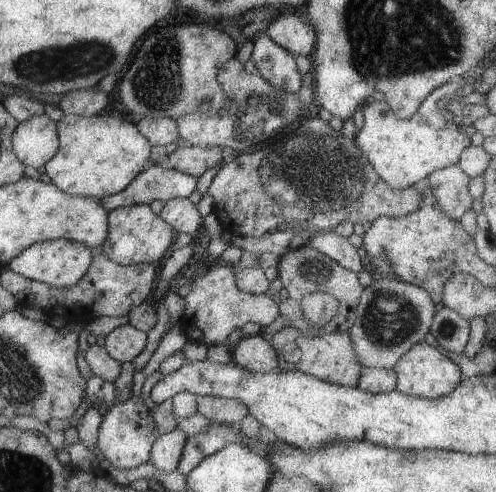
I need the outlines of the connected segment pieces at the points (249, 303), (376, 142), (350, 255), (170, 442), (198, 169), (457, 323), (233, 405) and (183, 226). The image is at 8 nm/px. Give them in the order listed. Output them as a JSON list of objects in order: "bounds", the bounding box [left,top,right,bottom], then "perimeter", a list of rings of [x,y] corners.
[{"bounds":[179,264,278,346],"perimeter":[[[211,264],[198,277],[188,280],[191,288],[182,298],[184,309],[180,314],[179,327],[189,341],[205,343],[207,346],[227,343],[227,336],[235,328],[247,322],[262,327],[270,324],[278,314],[278,304],[267,294],[241,292],[234,281],[234,272],[227,266]]]},{"bounds":[353,79,470,190],"perimeter":[[[454,79],[434,88],[409,119],[398,119],[383,101],[373,100],[362,107],[364,123],[353,139],[387,186],[395,190],[410,187],[430,172],[458,162],[461,152],[470,145],[469,137],[443,118],[437,102],[443,98],[457,98],[461,85]]]},{"bounds":[310,231,363,273],"perimeter":[[[325,231],[318,236],[315,235],[310,240],[310,246],[332,258],[339,266],[352,270],[354,273],[363,270],[357,249],[346,238],[333,231]]]},{"bounds":[149,429,188,472],"perimeter":[[[179,429],[160,434],[153,441],[150,448],[149,462],[159,472],[176,470],[182,446],[188,436]]]},{"bounds":[165,145,223,178],"perimeter":[[[190,145],[172,152],[165,165],[197,178],[205,170],[218,166],[220,162],[223,162],[220,148]]]},{"bounds":[428,307,469,354],"perimeter":[[[447,307],[434,313],[428,330],[441,350],[455,352],[455,354],[463,352],[468,341],[469,331],[468,321]]]},{"bounds":[196,395,248,427],"perimeter":[[[211,395],[196,396],[196,411],[210,423],[227,423],[234,427],[248,414],[248,408],[241,401]]]},{"bounds":[158,197,203,237],"perimeter":[[[175,197],[165,201],[158,215],[177,232],[186,232],[194,237],[200,233],[203,217],[198,213],[196,205],[187,197]]]}]

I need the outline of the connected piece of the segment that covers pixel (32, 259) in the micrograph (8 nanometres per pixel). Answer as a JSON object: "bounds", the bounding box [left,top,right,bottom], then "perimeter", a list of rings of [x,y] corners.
{"bounds":[7,239,92,288],"perimeter":[[[53,239],[33,243],[13,257],[7,268],[24,276],[26,279],[48,284],[52,287],[63,288],[73,286],[85,274],[92,261],[92,252],[88,246],[80,242],[65,239]]]}

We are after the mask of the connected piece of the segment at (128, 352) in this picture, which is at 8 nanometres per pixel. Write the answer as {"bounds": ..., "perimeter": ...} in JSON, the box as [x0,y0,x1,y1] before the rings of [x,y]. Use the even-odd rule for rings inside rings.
{"bounds":[104,324,146,363],"perimeter":[[[129,324],[115,327],[104,337],[107,354],[120,363],[131,362],[146,343],[146,334]]]}

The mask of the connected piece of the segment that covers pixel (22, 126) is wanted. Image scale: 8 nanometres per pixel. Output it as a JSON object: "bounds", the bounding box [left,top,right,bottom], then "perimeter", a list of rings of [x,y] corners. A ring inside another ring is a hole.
{"bounds":[11,114,57,166],"perimeter":[[[44,114],[17,123],[11,139],[12,149],[24,166],[43,166],[57,152],[55,123]]]}

